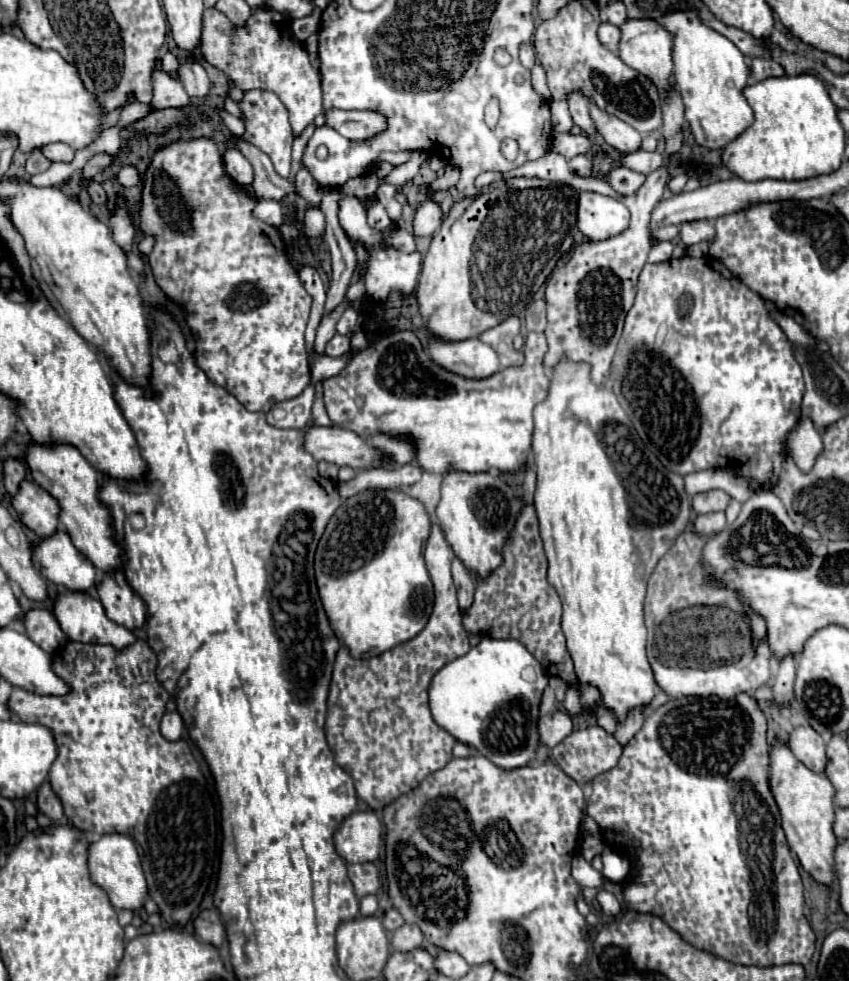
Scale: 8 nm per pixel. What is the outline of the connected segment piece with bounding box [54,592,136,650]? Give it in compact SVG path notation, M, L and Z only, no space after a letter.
M74 592L60 594L54 606L54 614L70 640L84 642L84 644L110 644L116 650L124 650L126 646L132 646L136 642L136 636L128 628L118 626L106 616L104 606L96 594L74 594Z

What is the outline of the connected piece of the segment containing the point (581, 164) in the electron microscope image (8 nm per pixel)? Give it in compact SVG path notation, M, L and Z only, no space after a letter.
M578 154L568 164L570 164L570 170L576 170L580 176L590 176L590 158L588 156Z

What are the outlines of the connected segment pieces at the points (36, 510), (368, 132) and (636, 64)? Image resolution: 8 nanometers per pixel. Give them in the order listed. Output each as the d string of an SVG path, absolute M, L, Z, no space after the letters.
M22 482L18 494L12 498L12 506L18 512L22 524L36 532L40 538L50 538L56 534L60 526L60 504L36 482Z
M326 110L326 124L348 140L368 140L386 130L386 116L376 110Z
M626 20L622 26L622 40L620 40L620 50L618 56L622 62L626 62L630 68L638 70L646 78L650 78L660 92L668 92L672 84L672 72L674 72L674 60L672 60L672 50L674 50L674 38L672 34L662 28L654 20Z

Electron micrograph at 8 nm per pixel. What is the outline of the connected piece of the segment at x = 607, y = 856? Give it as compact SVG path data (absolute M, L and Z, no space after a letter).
M610 848L604 850L602 854L602 862L604 862L604 870L602 874L612 880L612 882L622 882L628 876L628 860L624 856L618 856L616 852L612 852Z

